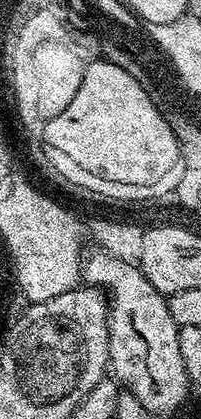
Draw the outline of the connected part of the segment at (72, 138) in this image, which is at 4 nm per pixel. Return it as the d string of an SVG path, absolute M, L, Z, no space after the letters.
M94 59L94 69L86 73L86 85L82 85L82 93L74 97L74 105L70 105L70 109L66 109L66 113L62 113L58 121L50 121L50 129L46 129L50 144L45 148L58 145L58 149L70 153L73 161L82 161L86 170L94 169L94 173L118 177L118 181L134 181L143 187L164 176L166 169L171 169L174 165L177 135L166 120L166 114L154 104L153 98L131 73L116 67L116 63L109 59Z

